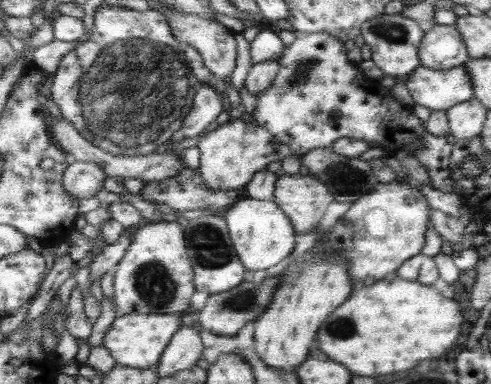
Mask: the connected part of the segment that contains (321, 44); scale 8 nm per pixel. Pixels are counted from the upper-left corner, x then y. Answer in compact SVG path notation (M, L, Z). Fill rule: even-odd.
M311 33L311 34L297 34L296 39L285 46L285 51L281 54L281 59L278 61L277 75L273 78L271 84L269 84L261 93L257 93L255 96L255 108L252 112L253 122L259 124L259 127L267 130L277 141L287 145L293 153L302 156L307 153L311 148L330 148L335 139L339 138L353 138L360 139L364 141L367 145L368 143L373 143L374 147L383 147L383 150L387 155L396 155L405 152L407 155L411 154L423 167L423 171L427 173L427 179L431 187L437 189L437 191L442 191L443 193L452 192L453 181L449 177L448 171L448 161L449 154L452 150L452 145L456 138L451 134L447 135L431 135L425 128L424 122L421 123L414 114L411 114L411 107L405 107L399 105L397 101L392 97L390 89L386 89L381 86L379 82L370 80L363 75L362 71L359 69L358 65L347 61L346 50L344 48L343 41L337 39L335 36L328 35L327 33Z

